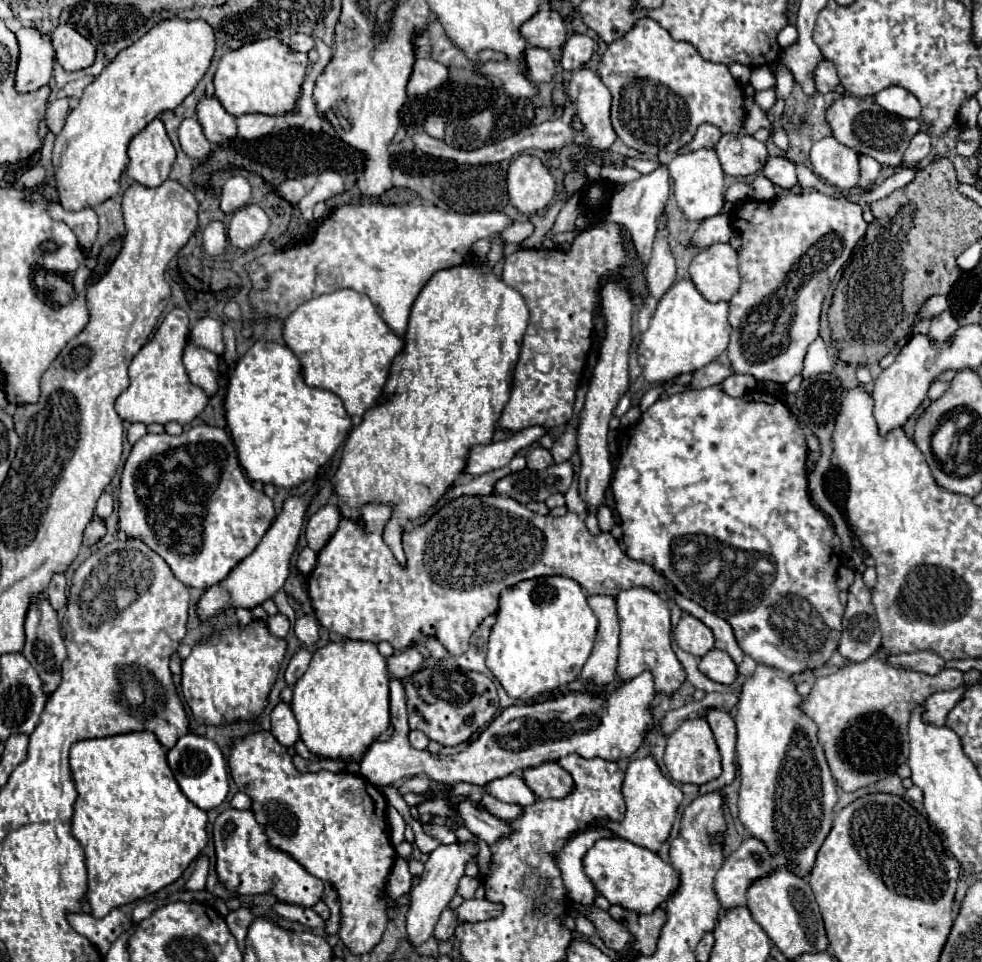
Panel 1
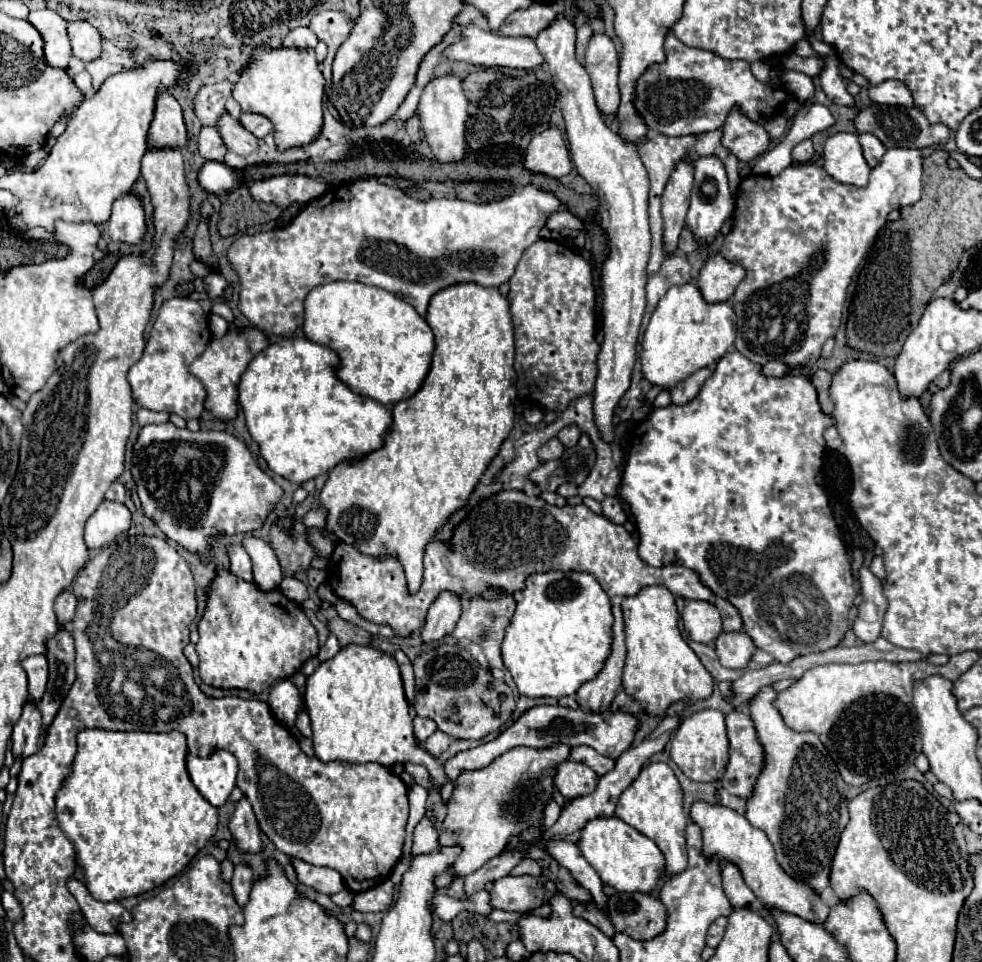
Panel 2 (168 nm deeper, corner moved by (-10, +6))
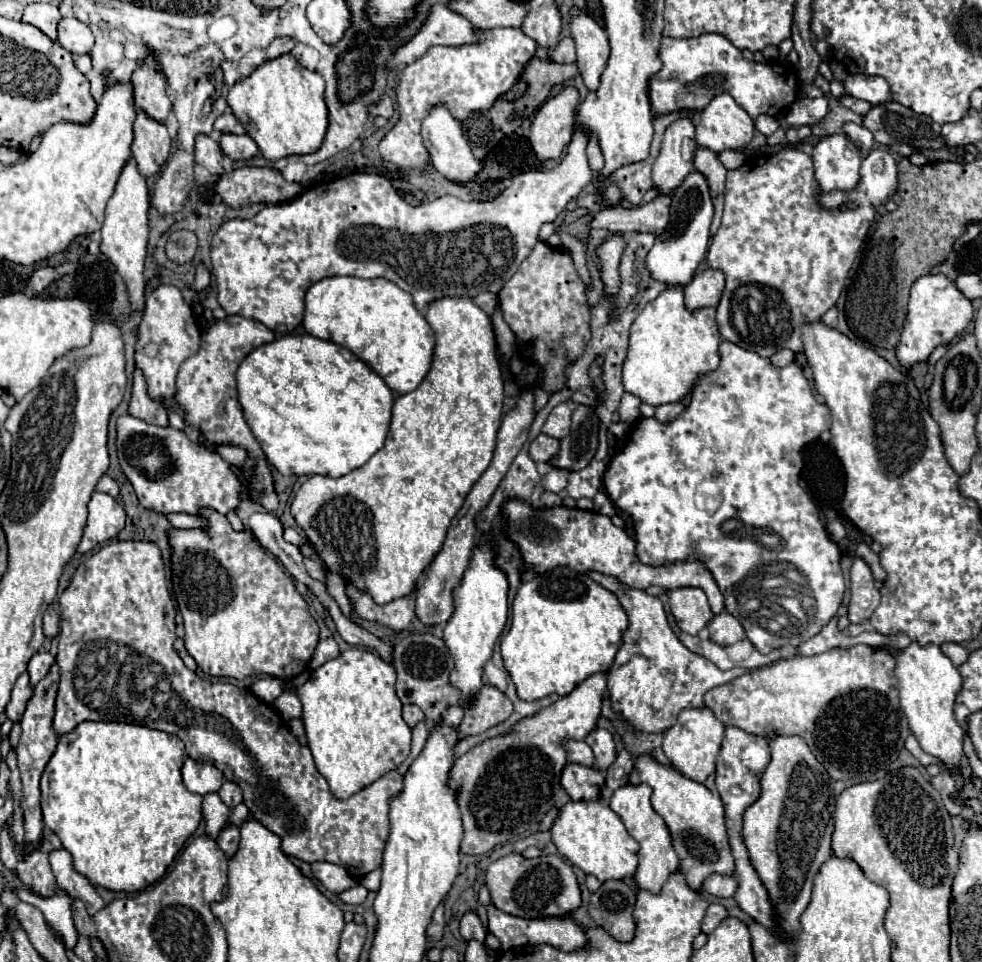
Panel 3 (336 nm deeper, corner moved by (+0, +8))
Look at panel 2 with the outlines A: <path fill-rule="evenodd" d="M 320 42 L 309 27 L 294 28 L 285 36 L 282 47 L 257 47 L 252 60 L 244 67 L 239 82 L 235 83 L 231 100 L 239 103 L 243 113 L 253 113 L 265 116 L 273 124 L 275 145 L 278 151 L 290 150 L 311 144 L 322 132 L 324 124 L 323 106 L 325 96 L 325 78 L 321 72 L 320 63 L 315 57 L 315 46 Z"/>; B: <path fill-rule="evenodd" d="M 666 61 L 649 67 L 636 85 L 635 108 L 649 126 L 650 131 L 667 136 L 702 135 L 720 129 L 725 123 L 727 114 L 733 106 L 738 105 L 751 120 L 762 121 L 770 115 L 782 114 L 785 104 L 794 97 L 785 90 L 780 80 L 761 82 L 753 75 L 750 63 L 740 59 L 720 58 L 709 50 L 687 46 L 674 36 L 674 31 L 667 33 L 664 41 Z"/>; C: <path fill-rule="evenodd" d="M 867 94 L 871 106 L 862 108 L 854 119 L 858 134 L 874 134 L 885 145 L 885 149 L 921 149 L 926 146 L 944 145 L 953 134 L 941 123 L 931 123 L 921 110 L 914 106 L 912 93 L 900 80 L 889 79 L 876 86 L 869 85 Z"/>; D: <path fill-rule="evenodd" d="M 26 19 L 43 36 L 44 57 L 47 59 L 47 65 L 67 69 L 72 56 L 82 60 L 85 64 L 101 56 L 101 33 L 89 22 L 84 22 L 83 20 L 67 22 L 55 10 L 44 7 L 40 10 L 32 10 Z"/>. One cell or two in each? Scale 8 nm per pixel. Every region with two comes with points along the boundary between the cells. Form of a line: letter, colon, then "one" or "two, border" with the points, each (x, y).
A: two, border (282, 47), (298, 47), (313, 49)
B: one
C: two, border (872, 103), (893, 105), (913, 105)
D: two, border (68, 22), (67, 37), (72, 55)

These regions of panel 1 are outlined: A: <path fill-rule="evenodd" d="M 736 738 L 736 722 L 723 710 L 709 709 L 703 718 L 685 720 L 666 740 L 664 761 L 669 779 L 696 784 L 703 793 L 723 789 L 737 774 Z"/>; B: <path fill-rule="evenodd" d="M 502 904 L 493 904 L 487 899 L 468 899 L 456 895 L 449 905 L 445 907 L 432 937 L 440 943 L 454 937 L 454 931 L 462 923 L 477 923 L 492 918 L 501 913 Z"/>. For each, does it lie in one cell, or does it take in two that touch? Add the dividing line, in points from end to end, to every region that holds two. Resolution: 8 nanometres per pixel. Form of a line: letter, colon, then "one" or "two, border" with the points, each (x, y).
A: two, border (704, 717), (712, 731), (720, 753), (721, 772), (713, 779), (699, 786)
B: two, border (464, 900), (452, 909), (461, 923)

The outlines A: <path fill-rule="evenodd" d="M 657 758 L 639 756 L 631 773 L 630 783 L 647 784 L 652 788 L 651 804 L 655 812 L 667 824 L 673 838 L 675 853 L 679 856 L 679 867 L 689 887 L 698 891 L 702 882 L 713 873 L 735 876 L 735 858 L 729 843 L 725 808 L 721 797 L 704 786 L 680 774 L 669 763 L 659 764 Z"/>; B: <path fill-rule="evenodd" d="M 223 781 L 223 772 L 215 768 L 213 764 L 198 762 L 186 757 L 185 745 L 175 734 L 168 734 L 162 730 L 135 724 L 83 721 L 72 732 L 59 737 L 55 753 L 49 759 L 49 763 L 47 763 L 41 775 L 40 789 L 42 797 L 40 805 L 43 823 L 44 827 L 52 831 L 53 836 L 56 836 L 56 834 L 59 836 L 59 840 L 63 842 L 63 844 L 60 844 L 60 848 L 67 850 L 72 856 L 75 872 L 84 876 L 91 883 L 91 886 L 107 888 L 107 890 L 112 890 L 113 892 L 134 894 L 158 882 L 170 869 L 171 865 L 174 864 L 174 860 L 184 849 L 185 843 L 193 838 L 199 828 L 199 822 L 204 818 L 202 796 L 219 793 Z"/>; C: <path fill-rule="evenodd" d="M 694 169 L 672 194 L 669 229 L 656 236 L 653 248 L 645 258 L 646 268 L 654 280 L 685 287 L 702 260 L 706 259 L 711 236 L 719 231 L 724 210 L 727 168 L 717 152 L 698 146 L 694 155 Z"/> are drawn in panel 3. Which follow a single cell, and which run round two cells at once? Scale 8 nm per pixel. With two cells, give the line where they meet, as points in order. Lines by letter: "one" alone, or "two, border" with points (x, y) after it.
A: one
B: two, border (186, 757), (180, 769), (182, 782), (190, 791), (201, 796)
C: two, border (693, 169), (696, 169), (708, 183), (713, 206), (713, 215), (709, 227), (711, 235)

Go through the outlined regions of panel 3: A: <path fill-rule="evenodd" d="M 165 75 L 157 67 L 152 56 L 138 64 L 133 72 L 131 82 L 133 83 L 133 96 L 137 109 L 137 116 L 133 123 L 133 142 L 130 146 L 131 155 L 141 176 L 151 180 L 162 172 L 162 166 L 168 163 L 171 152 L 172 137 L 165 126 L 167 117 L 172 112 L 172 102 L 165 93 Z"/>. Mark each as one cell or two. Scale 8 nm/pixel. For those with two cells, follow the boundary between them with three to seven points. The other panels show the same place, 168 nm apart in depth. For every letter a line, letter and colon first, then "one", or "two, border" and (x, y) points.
A: two, border (137, 111), (143, 111), (150, 118), (164, 124)

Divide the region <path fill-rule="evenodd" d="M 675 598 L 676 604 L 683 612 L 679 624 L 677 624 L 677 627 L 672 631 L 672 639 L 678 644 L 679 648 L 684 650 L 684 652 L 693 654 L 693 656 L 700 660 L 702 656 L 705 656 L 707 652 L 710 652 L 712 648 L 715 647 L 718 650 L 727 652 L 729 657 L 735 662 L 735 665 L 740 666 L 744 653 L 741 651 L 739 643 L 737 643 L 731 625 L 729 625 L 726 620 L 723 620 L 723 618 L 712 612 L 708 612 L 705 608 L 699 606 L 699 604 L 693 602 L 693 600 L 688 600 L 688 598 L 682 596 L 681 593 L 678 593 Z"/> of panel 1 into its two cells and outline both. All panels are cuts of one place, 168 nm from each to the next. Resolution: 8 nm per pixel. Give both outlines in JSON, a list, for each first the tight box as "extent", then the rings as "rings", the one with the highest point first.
[{"extent":[675,593,744,666],"rings":[[[678,593],[675,598],[675,602],[682,612],[695,616],[695,618],[701,620],[713,632],[713,637],[715,638],[714,647],[727,652],[729,657],[735,662],[735,665],[740,666],[744,653],[741,651],[739,643],[737,643],[731,625],[726,620],[723,620],[723,618],[712,612],[708,612],[705,608],[699,606],[699,604],[693,602],[693,600],[688,600],[681,593]]]},{"extent":[672,612,714,660],"rings":[[[683,612],[676,626],[672,631],[672,639],[684,652],[700,660],[714,647],[713,632],[695,616]]]}]

